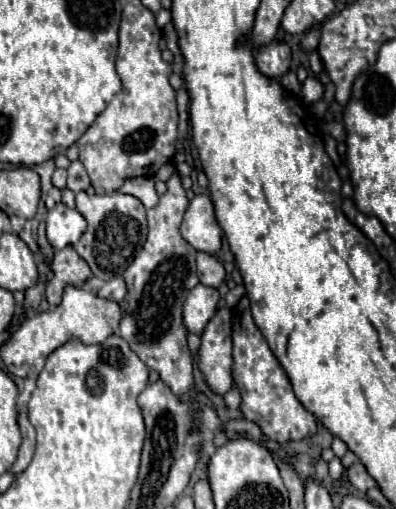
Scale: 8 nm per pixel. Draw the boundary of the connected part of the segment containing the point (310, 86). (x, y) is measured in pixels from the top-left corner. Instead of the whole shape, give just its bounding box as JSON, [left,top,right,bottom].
[301,76,323,102]

